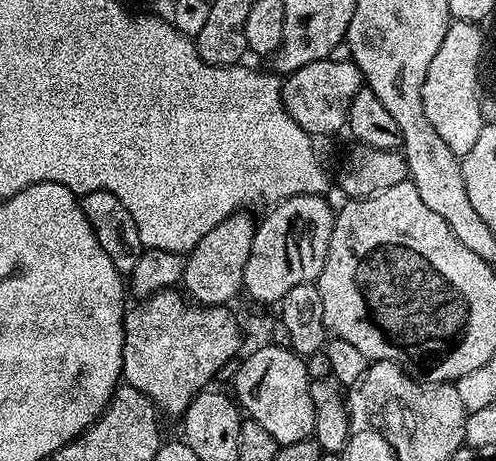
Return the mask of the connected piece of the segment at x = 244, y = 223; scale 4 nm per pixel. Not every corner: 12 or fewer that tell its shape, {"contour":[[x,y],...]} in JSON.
{"contour":[[230,215],[186,255],[181,286],[220,307],[243,290],[255,220]]}

